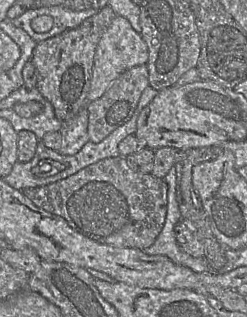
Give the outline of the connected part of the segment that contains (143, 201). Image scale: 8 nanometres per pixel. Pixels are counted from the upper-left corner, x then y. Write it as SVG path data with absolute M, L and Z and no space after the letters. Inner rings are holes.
M123 156L108 157L88 165L73 175L57 182L22 190L36 206L63 217L75 231L99 243L116 247L145 249L150 247L161 232L167 214L167 184L151 173L131 169Z

